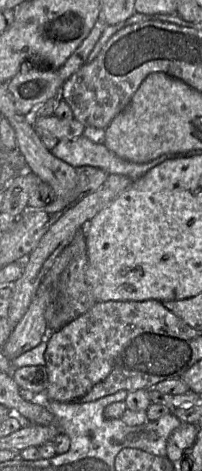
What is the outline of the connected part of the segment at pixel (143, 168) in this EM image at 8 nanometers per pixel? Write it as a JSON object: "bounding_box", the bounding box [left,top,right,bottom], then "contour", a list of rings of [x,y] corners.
{"bounding_box":[50,135,183,180],"contour":[[[84,135],[75,140],[59,140],[50,151],[58,159],[74,168],[93,166],[106,171],[108,174],[120,174],[137,180],[153,167],[172,157],[183,155],[162,155],[148,165],[134,163],[119,158],[110,152],[103,143],[95,143]]]}

